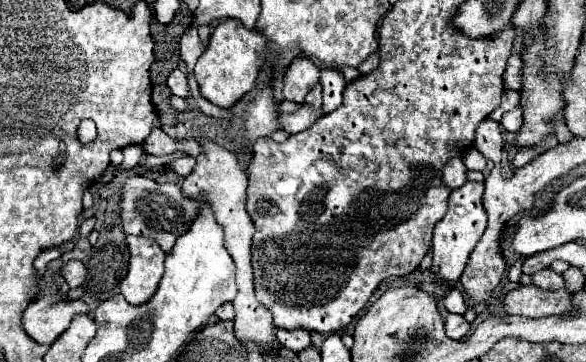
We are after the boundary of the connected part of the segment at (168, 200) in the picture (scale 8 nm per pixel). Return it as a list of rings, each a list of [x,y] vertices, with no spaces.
[[[131,176],[123,186],[123,202],[121,202],[121,222],[125,234],[133,236],[151,236],[157,240],[163,252],[171,252],[175,240],[187,232],[191,220],[195,220],[195,202],[183,196],[181,188],[173,182],[157,184],[147,176]]]

